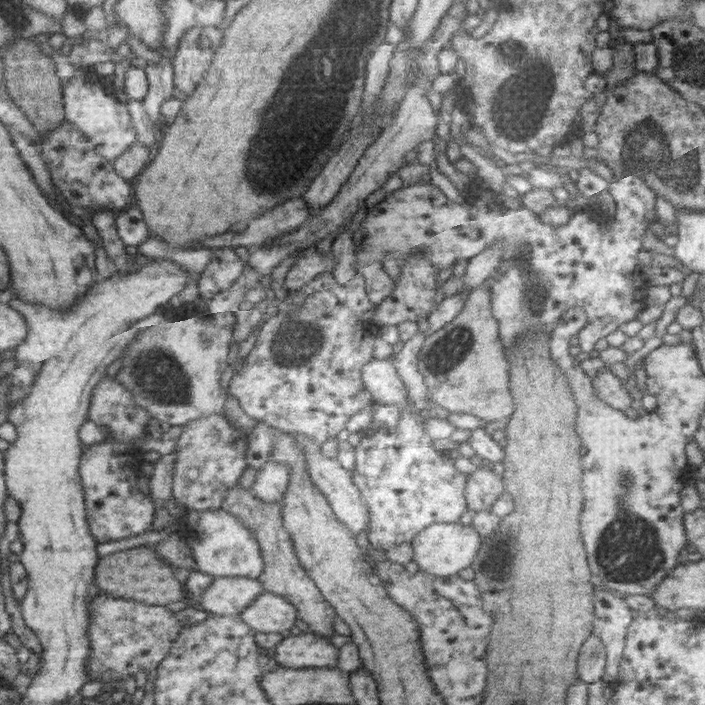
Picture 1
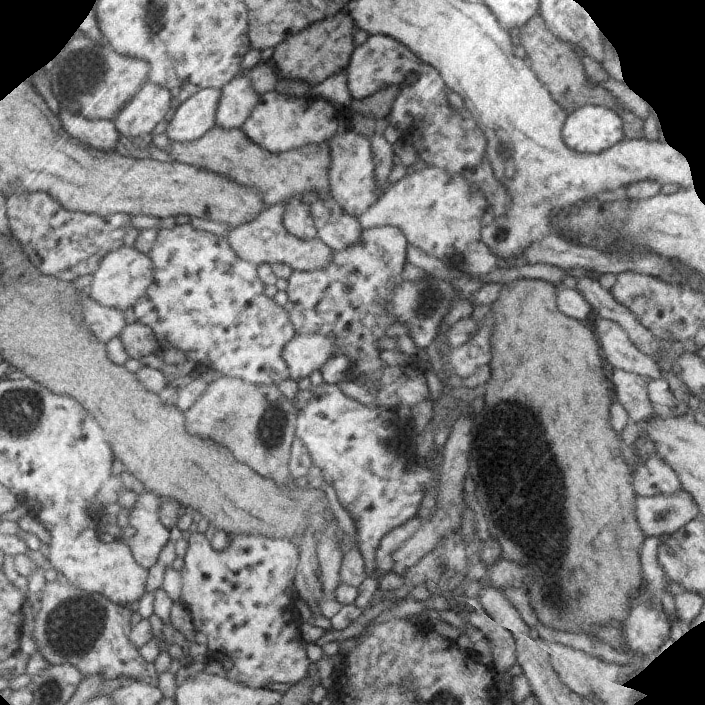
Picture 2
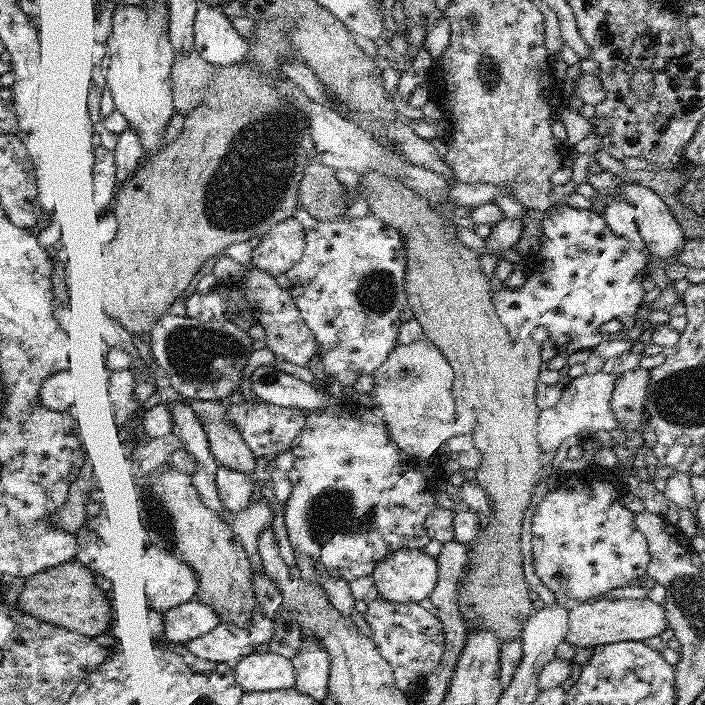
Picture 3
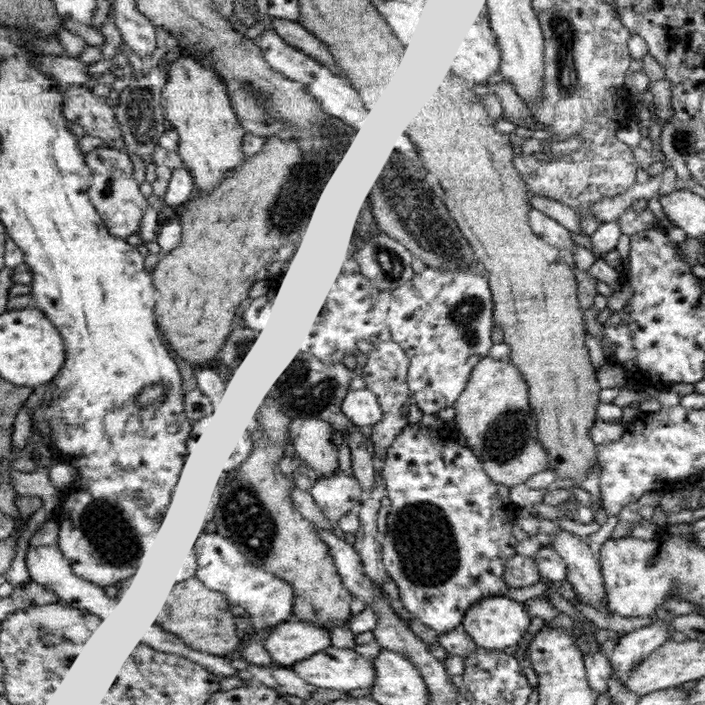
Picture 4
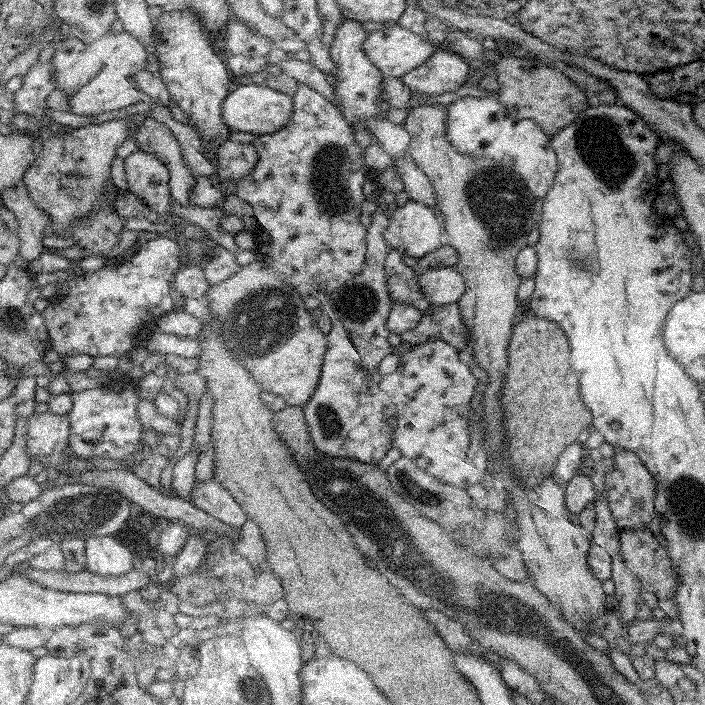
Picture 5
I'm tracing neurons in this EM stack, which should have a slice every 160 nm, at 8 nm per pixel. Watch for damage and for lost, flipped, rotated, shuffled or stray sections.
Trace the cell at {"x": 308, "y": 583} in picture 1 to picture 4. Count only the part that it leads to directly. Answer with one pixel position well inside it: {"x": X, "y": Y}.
{"x": 256, "y": 508}

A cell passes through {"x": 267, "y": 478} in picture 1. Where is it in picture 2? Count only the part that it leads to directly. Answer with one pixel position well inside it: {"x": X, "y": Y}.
{"x": 296, "y": 218}

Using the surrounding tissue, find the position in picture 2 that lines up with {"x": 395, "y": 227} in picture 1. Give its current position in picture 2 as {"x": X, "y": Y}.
{"x": 383, "y": 487}

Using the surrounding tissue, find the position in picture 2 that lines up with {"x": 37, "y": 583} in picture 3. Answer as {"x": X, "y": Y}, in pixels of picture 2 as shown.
{"x": 345, "y": 48}

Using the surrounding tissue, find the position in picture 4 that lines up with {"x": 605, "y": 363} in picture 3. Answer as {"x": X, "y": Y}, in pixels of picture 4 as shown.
{"x": 673, "y": 398}

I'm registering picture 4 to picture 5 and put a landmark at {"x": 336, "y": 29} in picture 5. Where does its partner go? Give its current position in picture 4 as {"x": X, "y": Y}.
{"x": 411, "y": 699}

